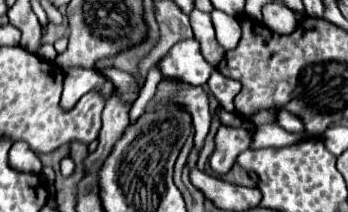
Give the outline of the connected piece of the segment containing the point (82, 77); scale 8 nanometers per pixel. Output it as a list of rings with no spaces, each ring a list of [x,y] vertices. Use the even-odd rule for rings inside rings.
[[[95,68],[67,70],[65,84],[63,84],[63,108],[73,108],[75,102],[89,90],[99,90],[99,94],[107,102],[107,98],[111,98],[111,90],[115,90],[115,88],[113,88],[111,80],[107,80],[107,76],[99,74]]]

